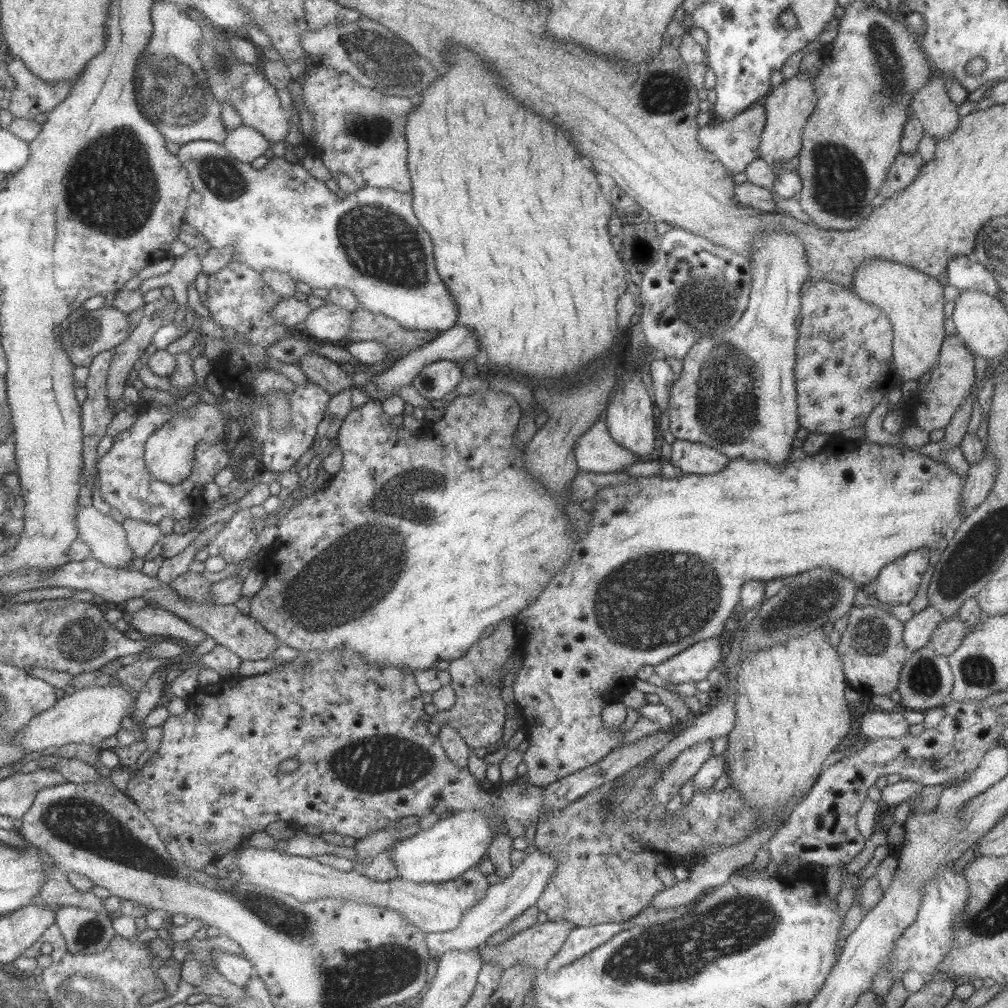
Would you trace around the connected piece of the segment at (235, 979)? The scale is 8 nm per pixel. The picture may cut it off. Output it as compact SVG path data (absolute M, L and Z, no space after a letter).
M213 950L212 961L217 972L229 982L243 987L252 976L257 975L256 968L243 956L228 954L221 950Z

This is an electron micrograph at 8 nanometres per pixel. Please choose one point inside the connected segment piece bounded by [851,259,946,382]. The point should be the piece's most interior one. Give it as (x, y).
(913, 301)

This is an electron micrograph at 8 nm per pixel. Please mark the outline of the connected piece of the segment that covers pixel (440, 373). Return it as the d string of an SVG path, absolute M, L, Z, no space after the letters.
M437 360L422 367L414 376L410 384L410 388L417 390L423 397L440 400L445 394L452 392L457 384L462 380L465 372L459 363L452 362L451 360Z

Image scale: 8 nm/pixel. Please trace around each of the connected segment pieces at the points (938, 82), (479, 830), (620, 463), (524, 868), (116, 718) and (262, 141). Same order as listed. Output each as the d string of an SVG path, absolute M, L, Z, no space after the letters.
M937 71L911 100L911 110L922 123L926 135L936 140L951 135L957 129L958 105L950 101L945 86L946 78Z
M458 811L442 816L431 828L419 830L412 837L396 842L391 852L392 860L396 863L399 876L415 883L441 883L457 879L469 868L479 866L487 857L487 848L495 839L493 820L482 811Z
M606 414L600 415L599 420L580 436L574 445L574 454L579 470L592 473L621 472L641 461L612 439Z
M530 847L529 853L526 854L522 863L517 868L514 868L514 872L506 880L490 885L486 896L482 897L478 904L474 904L474 908L464 912L458 928L448 932L427 934L426 944L428 944L428 950L432 954L435 953L437 957L441 957L448 951L466 951L484 946L491 935L508 927L528 908L536 905L556 867L555 858L540 852L535 847Z
M115 682L109 686L93 684L77 689L74 694L60 698L50 708L37 714L24 728L15 734L11 740L13 745L31 752L40 752L52 747L65 744L86 743L100 744L105 738L116 735L122 726L128 724L132 712L135 711L136 700L126 689L126 685L116 686Z
M244 124L229 131L226 140L222 142L232 157L245 163L251 163L264 155L270 143L259 130Z

